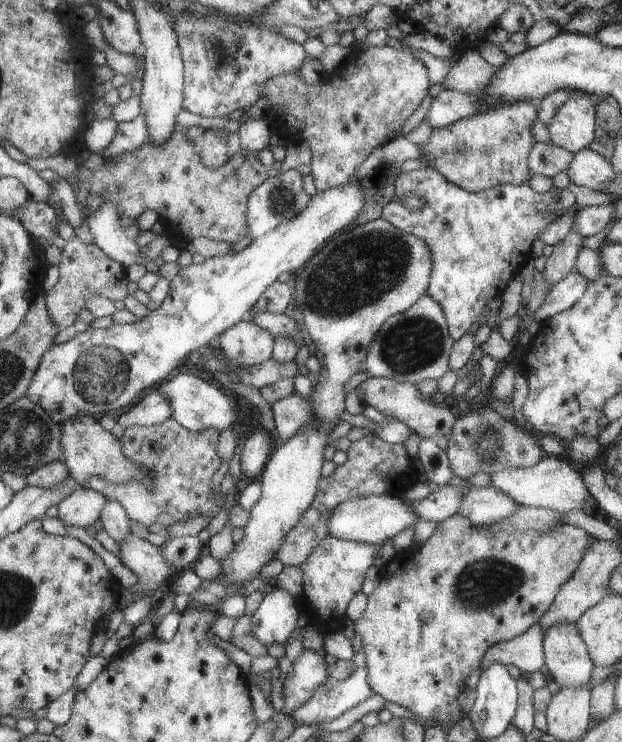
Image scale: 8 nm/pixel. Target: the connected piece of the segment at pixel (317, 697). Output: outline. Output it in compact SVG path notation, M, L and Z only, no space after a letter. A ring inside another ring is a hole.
M355 652L352 659L355 664L354 672L341 681L328 678L315 690L310 701L290 714L296 722L309 726L330 722L374 694L369 685L365 652Z

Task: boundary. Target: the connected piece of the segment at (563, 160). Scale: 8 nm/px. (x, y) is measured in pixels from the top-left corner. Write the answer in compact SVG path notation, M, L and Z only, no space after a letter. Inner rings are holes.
M551 139L537 142L530 154L529 167L533 174L553 177L567 170L574 155L569 150L554 144Z

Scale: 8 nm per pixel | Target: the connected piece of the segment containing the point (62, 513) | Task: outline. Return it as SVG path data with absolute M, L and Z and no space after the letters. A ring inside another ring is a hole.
M76 489L70 497L60 502L57 506L57 516L70 526L93 525L101 516L102 507L107 498L92 489Z

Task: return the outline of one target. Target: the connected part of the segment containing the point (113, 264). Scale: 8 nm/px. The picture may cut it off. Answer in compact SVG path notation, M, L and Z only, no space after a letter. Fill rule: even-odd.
M78 237L66 241L59 265L59 281L45 294L49 318L60 331L76 322L85 301L92 296L106 296L113 302L124 300L133 290L123 264L110 258L98 245L85 244Z

